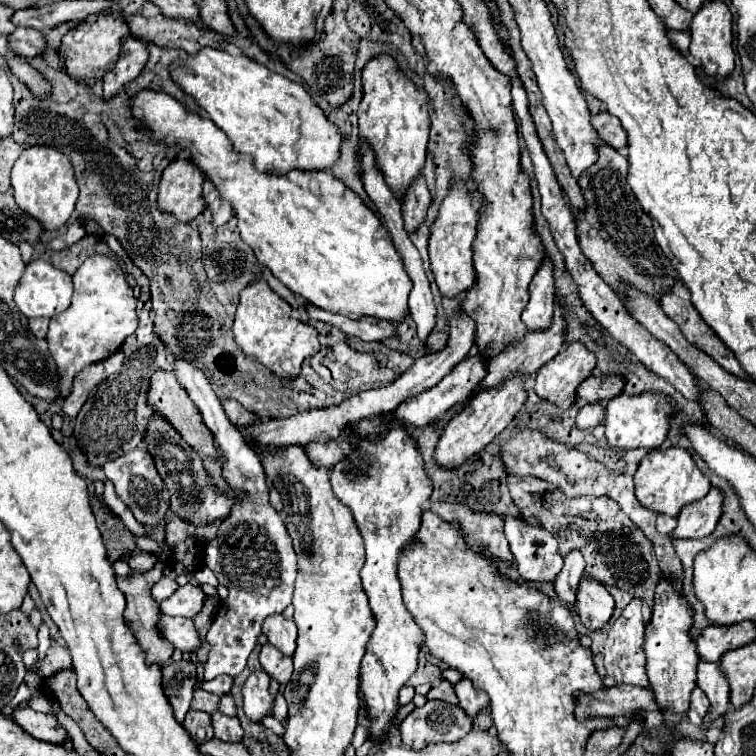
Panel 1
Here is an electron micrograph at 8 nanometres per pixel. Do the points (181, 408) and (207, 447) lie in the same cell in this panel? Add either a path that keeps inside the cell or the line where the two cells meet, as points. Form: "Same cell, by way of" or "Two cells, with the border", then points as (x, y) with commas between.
Same cell, by way of (191, 430)

